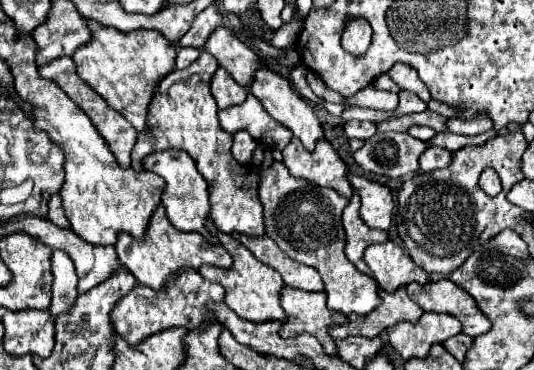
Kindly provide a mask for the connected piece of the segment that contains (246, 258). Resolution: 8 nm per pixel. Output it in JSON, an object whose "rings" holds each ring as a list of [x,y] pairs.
{"rings":[[[205,219],[207,229],[221,241],[221,245],[229,251],[229,255],[233,257],[233,265],[229,269],[219,269],[219,267],[211,267],[211,265],[203,265],[199,269],[199,273],[209,279],[209,281],[217,281],[225,287],[225,303],[243,319],[255,321],[255,323],[263,323],[265,319],[275,319],[275,321],[285,321],[285,315],[281,311],[279,305],[279,291],[283,287],[283,279],[281,275],[277,275],[277,271],[273,271],[271,267],[265,267],[261,261],[257,261],[251,251],[247,251],[237,239],[233,239],[227,233],[219,233],[217,227],[213,225],[211,219]]]}

